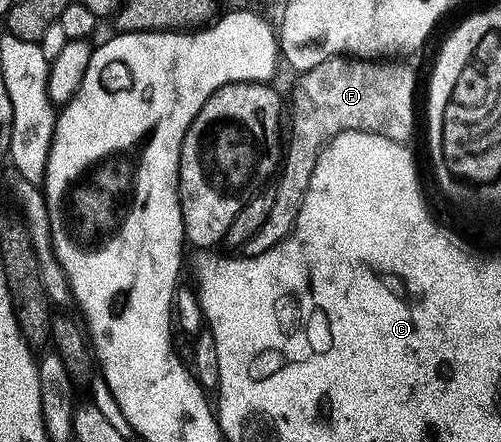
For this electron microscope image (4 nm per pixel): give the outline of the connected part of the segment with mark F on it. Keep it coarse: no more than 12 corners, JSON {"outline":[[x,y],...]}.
{"outline":[[334,58],[297,79],[294,131],[264,228],[289,238],[312,172],[355,130],[410,144],[418,78],[394,60]]}

